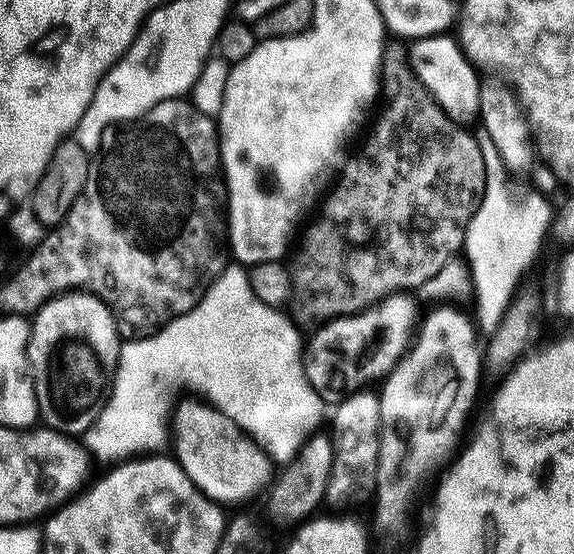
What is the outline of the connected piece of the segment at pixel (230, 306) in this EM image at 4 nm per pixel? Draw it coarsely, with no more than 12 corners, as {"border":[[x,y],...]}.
{"border":[[227,264],[119,348],[84,434],[154,455],[178,389],[293,461],[322,425],[303,334]]}

